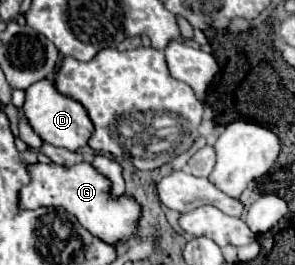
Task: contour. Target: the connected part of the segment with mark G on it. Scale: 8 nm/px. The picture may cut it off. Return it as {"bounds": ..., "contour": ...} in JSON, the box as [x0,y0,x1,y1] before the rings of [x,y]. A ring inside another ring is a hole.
{"bounds":[20,162,140,244],"contour":[[[90,162],[76,164],[72,168],[64,168],[58,164],[34,164],[30,166],[32,182],[20,190],[20,206],[22,208],[40,208],[40,206],[64,206],[68,212],[76,214],[80,224],[88,228],[94,236],[102,238],[108,244],[116,244],[118,240],[130,240],[134,236],[134,226],[140,216],[140,206],[134,198],[114,200],[108,196],[110,182],[100,176]]]}

